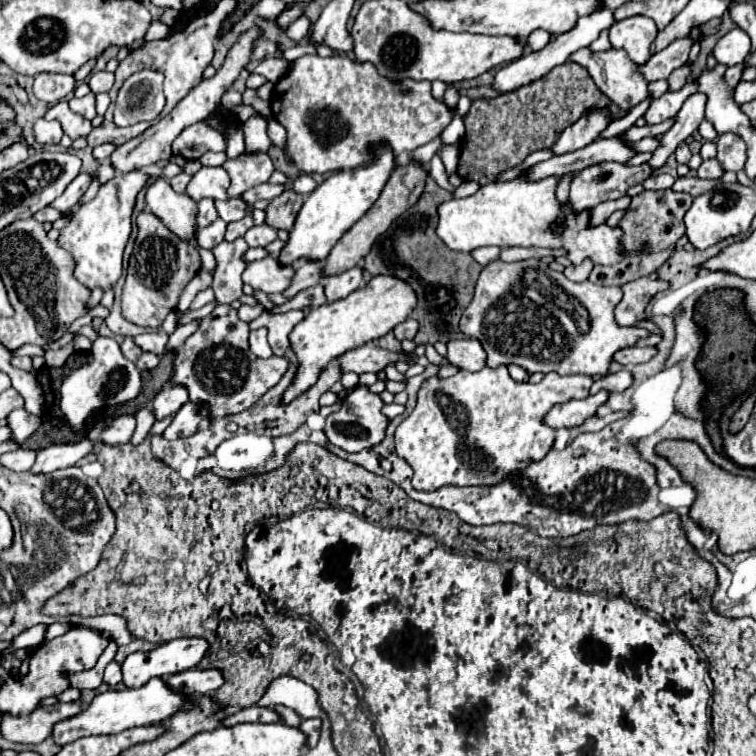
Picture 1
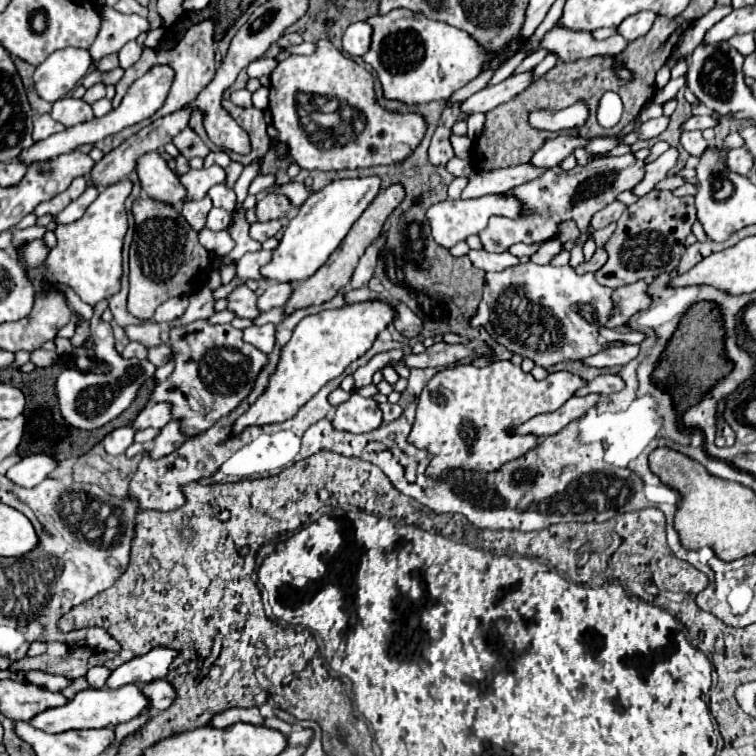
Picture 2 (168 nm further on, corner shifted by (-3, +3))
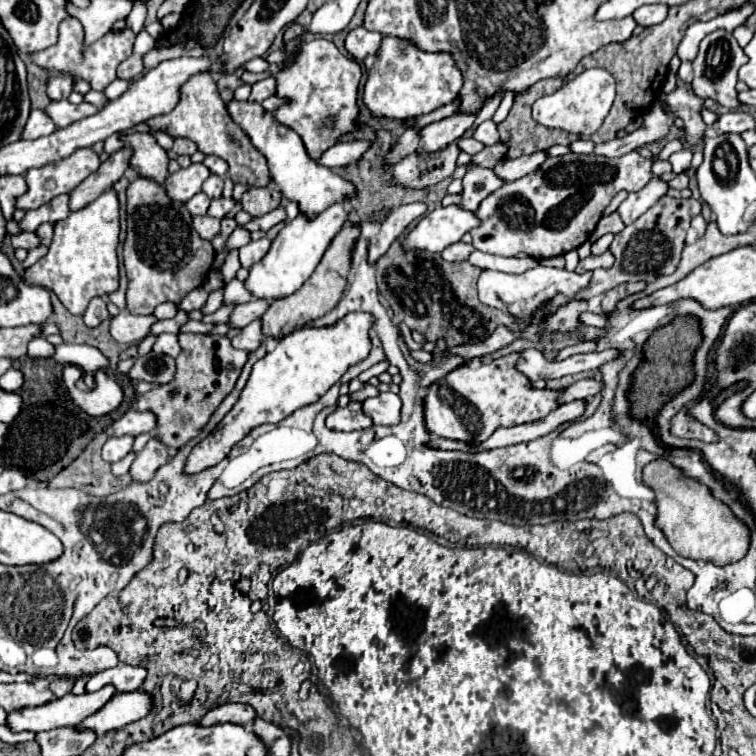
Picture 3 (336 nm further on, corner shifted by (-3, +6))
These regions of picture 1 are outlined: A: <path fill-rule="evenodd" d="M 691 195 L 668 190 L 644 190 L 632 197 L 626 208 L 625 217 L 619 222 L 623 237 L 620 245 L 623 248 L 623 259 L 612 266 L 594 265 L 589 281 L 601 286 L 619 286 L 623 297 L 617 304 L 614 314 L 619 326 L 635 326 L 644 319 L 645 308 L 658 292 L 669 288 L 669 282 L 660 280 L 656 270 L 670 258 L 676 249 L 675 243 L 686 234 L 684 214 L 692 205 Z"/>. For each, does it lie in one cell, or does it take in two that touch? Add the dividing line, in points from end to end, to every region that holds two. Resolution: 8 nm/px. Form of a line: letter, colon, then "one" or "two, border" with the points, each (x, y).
A: two, border (654, 274), (643, 275), (631, 281), (626, 281), (619, 286)

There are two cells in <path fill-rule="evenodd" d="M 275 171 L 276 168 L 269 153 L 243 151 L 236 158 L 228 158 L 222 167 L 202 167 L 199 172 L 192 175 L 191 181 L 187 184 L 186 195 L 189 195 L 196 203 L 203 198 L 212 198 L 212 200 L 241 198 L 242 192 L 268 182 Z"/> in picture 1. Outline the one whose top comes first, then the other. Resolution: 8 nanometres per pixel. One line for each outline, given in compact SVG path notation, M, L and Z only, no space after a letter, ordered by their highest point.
M243 151L236 158L228 158L222 165L230 177L229 196L241 198L242 192L268 182L276 171L269 153Z
M202 167L199 172L192 175L187 184L186 195L196 203L203 198L212 200L230 200L228 187L231 181L228 173L222 167Z

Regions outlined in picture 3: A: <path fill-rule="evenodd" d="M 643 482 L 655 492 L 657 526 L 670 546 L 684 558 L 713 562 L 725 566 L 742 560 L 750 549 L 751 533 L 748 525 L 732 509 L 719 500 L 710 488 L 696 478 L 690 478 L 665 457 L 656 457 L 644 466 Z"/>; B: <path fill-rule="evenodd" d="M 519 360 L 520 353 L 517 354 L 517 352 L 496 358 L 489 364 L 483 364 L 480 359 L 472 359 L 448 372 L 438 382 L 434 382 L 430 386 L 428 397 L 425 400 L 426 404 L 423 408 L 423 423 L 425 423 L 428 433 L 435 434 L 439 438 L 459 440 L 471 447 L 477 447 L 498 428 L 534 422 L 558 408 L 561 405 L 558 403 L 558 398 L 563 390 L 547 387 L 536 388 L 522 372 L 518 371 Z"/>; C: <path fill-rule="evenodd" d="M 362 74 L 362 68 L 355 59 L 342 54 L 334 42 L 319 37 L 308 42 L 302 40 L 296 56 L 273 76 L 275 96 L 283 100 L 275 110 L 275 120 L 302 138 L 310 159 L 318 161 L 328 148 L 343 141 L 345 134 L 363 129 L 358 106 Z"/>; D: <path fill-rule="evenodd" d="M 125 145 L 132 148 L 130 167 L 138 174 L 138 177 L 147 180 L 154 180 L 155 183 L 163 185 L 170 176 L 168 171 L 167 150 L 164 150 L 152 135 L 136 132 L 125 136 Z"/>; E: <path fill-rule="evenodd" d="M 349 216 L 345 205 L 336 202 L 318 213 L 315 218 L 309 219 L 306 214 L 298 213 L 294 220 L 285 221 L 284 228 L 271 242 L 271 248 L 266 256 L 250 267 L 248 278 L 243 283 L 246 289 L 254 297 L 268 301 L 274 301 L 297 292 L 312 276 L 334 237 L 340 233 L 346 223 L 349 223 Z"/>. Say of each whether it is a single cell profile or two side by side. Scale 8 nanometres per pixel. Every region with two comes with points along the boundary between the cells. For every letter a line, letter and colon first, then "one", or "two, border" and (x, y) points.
A: one
B: one
C: one
D: one
E: one

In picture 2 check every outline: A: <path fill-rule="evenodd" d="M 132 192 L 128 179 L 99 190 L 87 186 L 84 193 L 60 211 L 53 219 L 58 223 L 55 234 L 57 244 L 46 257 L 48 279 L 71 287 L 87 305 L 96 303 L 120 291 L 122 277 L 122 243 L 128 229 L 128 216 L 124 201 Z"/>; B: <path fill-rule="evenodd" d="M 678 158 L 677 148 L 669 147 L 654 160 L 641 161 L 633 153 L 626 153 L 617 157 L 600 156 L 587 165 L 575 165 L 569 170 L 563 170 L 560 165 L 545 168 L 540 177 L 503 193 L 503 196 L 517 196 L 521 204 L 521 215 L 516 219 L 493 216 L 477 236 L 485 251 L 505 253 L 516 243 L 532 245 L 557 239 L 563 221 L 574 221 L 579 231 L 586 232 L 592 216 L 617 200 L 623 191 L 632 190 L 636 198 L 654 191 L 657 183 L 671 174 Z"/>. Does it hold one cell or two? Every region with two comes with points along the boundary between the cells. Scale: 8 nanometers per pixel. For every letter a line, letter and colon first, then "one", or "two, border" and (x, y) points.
A: two, border (99, 190), (95, 198), (76, 220), (58, 225)
B: two, border (646, 161), (643, 177), (633, 189)

